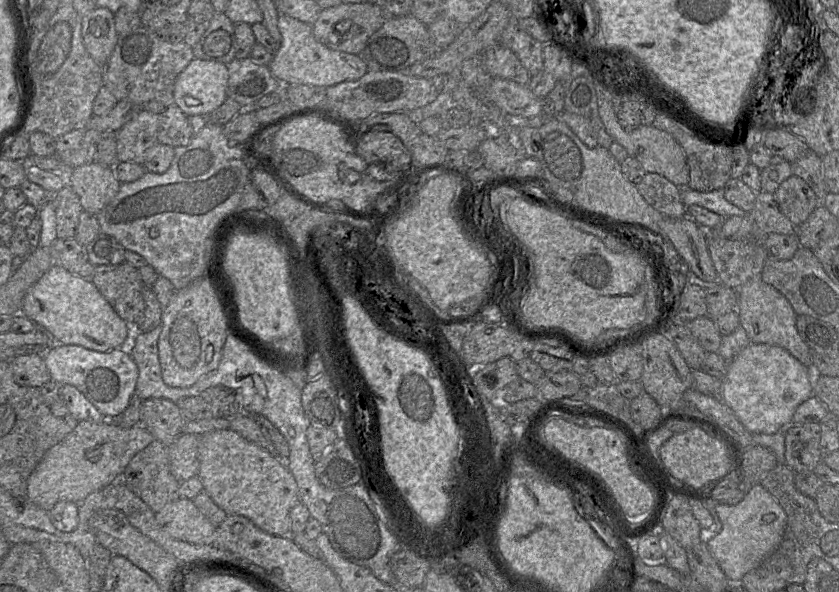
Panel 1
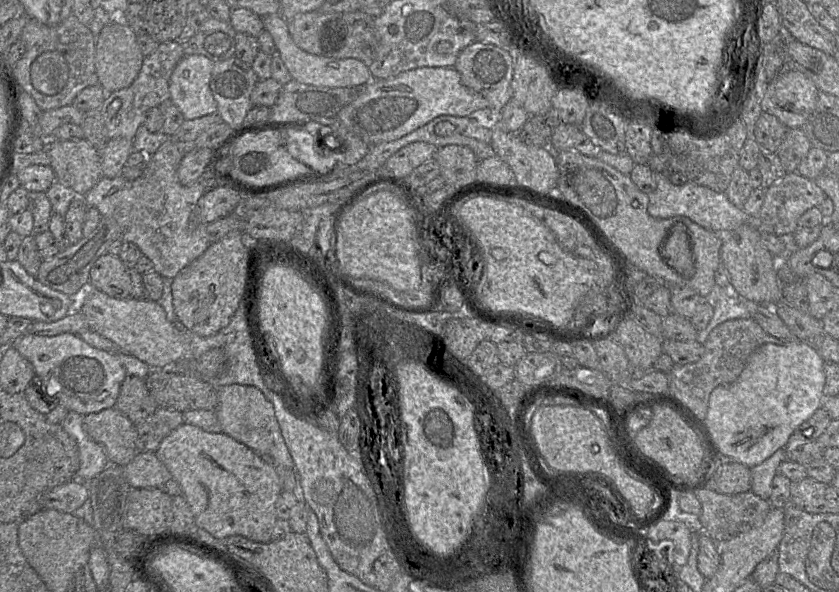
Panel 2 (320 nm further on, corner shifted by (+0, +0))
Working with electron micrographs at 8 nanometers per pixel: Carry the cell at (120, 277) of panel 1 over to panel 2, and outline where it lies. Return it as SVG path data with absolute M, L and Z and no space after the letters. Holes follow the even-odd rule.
M101 255L90 270L90 283L103 293L118 299L132 298L129 268L119 256Z

